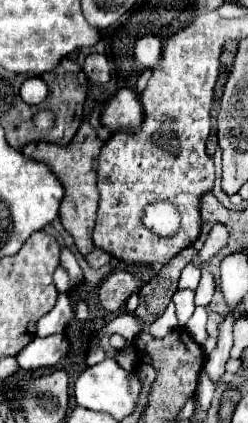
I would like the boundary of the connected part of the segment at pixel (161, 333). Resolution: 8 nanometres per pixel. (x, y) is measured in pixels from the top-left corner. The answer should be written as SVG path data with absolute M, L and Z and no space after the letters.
M172 301L167 306L160 319L157 319L154 322L154 324L156 324L154 325L154 329L148 328L140 318L136 317L136 319L138 319L138 323L140 323L140 326L142 327L142 332L149 333L153 338L161 339L178 327L178 320L175 314L174 303Z

